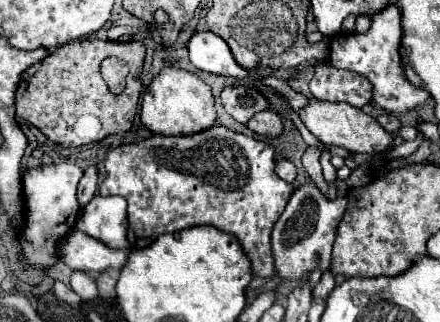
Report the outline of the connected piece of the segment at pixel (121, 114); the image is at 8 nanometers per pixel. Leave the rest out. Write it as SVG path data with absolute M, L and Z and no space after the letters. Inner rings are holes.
M69 42L23 72L17 86L17 114L37 126L53 144L61 148L79 148L91 142L99 142L111 134L123 134L133 126L135 108L143 92L143 86L139 82L143 58L145 46L141 42ZM107 56L117 56L129 66L127 86L121 94L111 94L107 86L97 86L103 82L101 62Z

